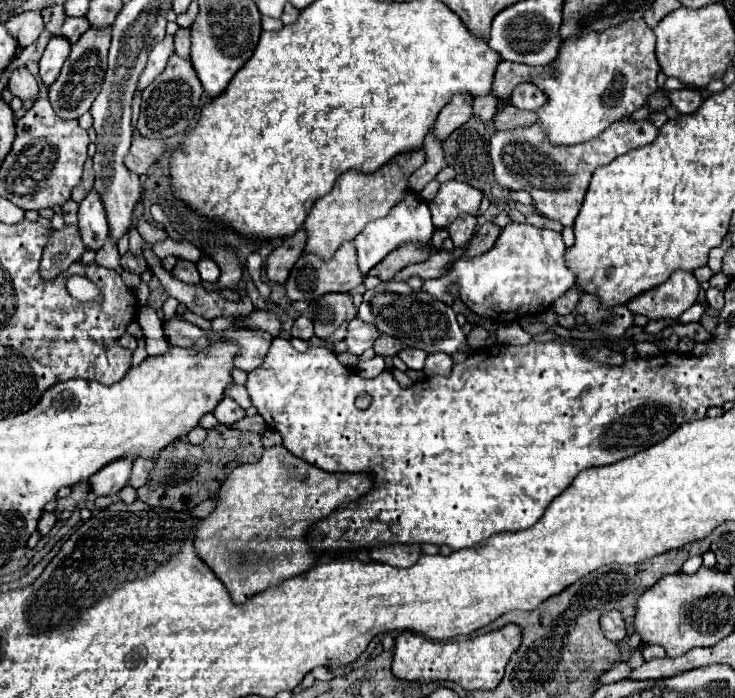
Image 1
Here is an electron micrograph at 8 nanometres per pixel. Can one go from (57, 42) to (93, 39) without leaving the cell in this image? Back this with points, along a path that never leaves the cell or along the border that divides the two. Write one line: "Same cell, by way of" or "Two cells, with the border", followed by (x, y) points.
Two cells, with the border (49, 87), (58, 79), (64, 62), (70, 55), (71, 44)

